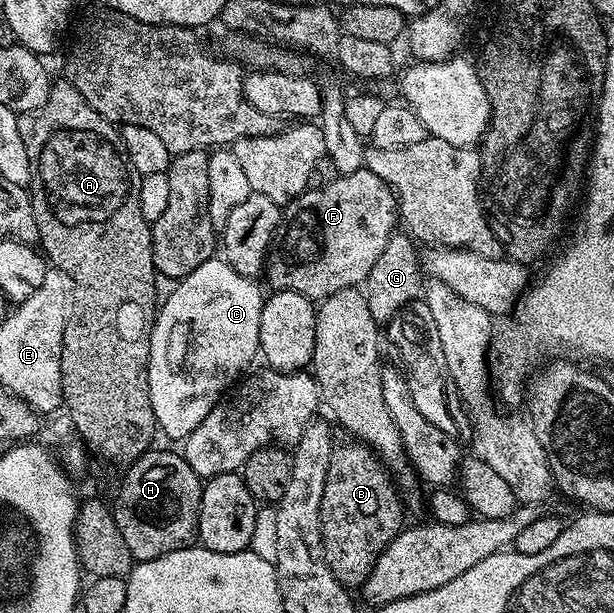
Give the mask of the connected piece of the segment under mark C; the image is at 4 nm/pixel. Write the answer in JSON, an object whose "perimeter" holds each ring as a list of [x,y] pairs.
{"perimeter":[[[214,257],[203,261],[195,273],[174,286],[177,288],[166,299],[164,296],[149,335],[151,409],[162,436],[165,434],[169,439],[185,440],[197,428],[199,421],[211,413],[214,405],[221,402],[226,392],[254,366],[253,358],[258,358],[261,349],[259,317],[263,302],[263,294],[257,285],[246,275],[235,273],[224,258]]]}

